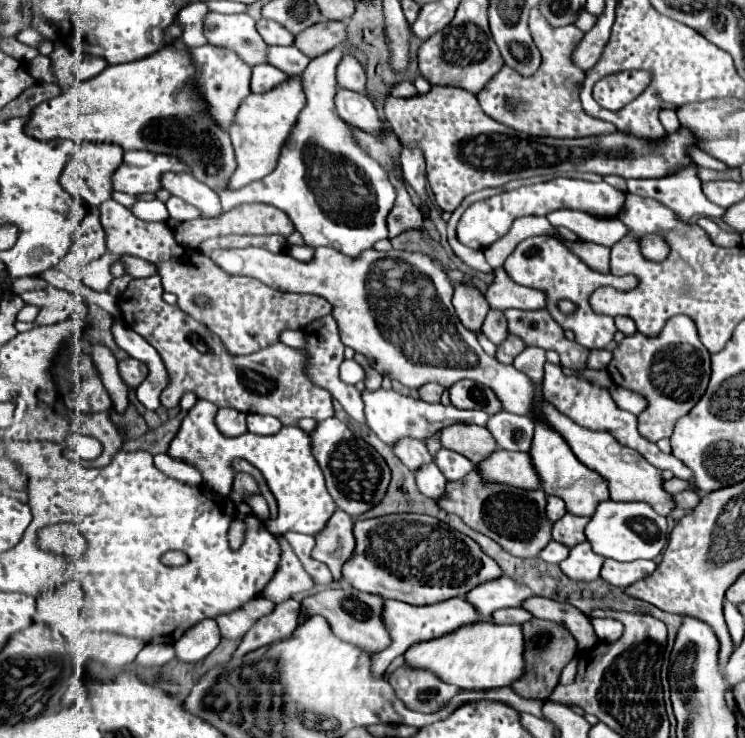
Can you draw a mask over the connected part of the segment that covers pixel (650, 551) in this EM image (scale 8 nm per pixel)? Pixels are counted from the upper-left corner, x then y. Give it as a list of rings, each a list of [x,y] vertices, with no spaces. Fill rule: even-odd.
[[[608,499],[596,507],[596,513],[590,517],[584,535],[592,549],[602,557],[610,557],[616,561],[636,561],[656,559],[660,555],[668,541],[666,529],[666,517],[658,515],[648,503],[616,503]]]

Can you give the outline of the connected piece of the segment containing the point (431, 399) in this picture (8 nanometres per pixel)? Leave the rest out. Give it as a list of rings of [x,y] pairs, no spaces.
[[[428,383],[428,385],[422,385],[418,389],[418,393],[420,393],[422,401],[426,401],[426,403],[438,403],[440,395],[444,393],[444,387],[438,385],[438,383]]]

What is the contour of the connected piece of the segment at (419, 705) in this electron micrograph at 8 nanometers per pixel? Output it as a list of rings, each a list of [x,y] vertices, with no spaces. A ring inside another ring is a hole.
[[[410,667],[396,669],[388,683],[392,685],[396,697],[412,711],[434,713],[442,709],[460,689],[438,679],[432,671],[418,671]]]

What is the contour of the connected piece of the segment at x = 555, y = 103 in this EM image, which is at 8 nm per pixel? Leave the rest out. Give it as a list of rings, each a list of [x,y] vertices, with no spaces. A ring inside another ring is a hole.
[[[538,7],[530,13],[530,31],[536,47],[542,53],[542,65],[532,77],[522,77],[514,69],[504,67],[476,97],[486,115],[496,119],[502,125],[508,125],[516,131],[528,135],[544,135],[544,137],[592,137],[614,133],[614,125],[602,119],[590,117],[584,113],[580,105],[580,87],[584,81],[584,71],[572,65],[570,53],[574,45],[582,39],[582,31],[574,25],[568,27],[552,27],[544,21],[544,15]]]

